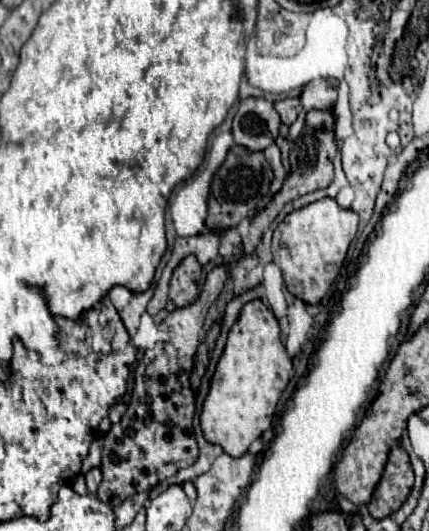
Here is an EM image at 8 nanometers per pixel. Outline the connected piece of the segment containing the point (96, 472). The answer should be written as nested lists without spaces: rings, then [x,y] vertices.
[[[96,467],[96,469],[90,469],[88,473],[86,473],[86,485],[88,485],[88,493],[96,493],[96,487],[98,487],[98,483],[102,481],[102,473],[100,473],[100,469]]]

